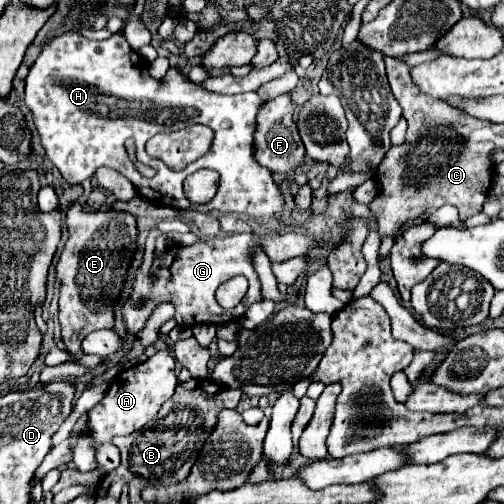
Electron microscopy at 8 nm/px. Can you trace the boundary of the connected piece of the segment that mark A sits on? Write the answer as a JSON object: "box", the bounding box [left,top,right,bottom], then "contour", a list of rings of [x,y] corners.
{"box":[72,350,178,472],"contour":[[[162,350],[150,356],[144,364],[138,364],[134,368],[122,370],[106,390],[106,396],[90,410],[90,434],[80,438],[78,444],[74,446],[74,458],[72,462],[76,464],[78,470],[90,472],[96,468],[96,456],[92,442],[110,442],[114,436],[128,436],[134,430],[142,430],[150,420],[156,418],[160,406],[172,398],[178,378],[176,378],[176,362],[172,358],[172,352]]]}

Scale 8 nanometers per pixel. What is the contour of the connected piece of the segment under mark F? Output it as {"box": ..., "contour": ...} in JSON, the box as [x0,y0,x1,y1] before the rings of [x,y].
{"box":[254,94,306,174],"contour":[[[284,94],[266,102],[258,114],[258,128],[254,134],[254,144],[256,144],[254,156],[262,166],[266,166],[274,174],[288,174],[304,166],[304,158],[306,158],[304,144],[300,140],[292,114],[294,114],[294,108],[290,102],[290,94]]]}

